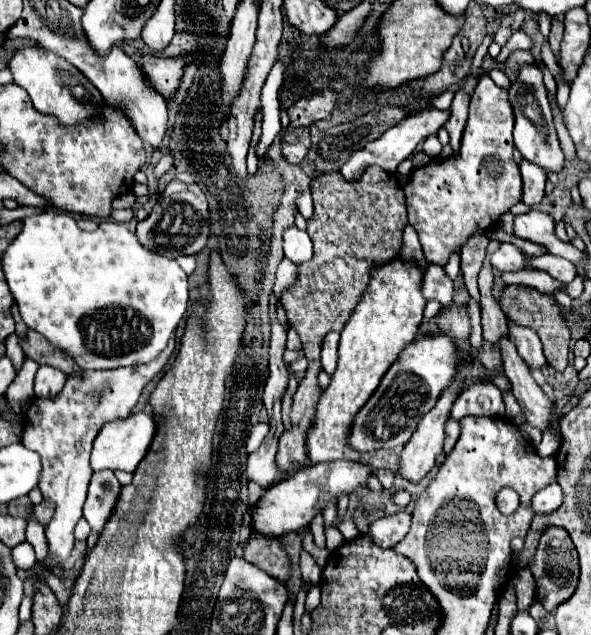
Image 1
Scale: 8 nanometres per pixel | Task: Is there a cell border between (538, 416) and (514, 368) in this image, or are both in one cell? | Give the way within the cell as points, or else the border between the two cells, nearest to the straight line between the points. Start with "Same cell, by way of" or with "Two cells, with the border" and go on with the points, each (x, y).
Same cell, by way of (531, 391)

